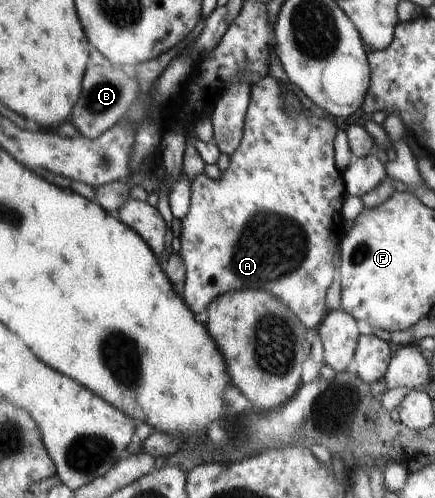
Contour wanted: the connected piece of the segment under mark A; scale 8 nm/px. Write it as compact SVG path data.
M264 77L251 85L251 100L244 120L242 138L237 150L229 158L229 168L221 172L219 180L213 180L205 174L198 174L191 186L191 200L187 215L181 220L181 231L176 233L180 242L178 251L185 268L185 283L183 286L184 304L195 315L203 314L211 305L211 302L227 292L239 290L253 290L259 288L275 298L282 300L284 304L297 316L297 319L309 330L317 329L327 314L327 292L333 284L336 246L342 241L342 203L346 198L345 186L342 182L342 174L335 165L334 143L338 127L335 122L318 112L310 104L301 112L283 112L287 110L283 104L283 88L275 78Z

